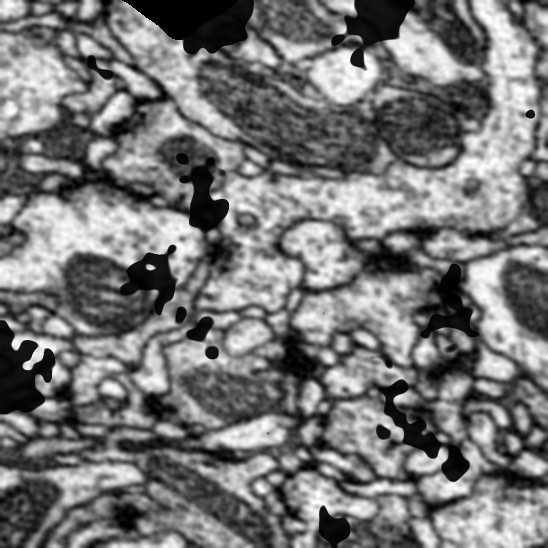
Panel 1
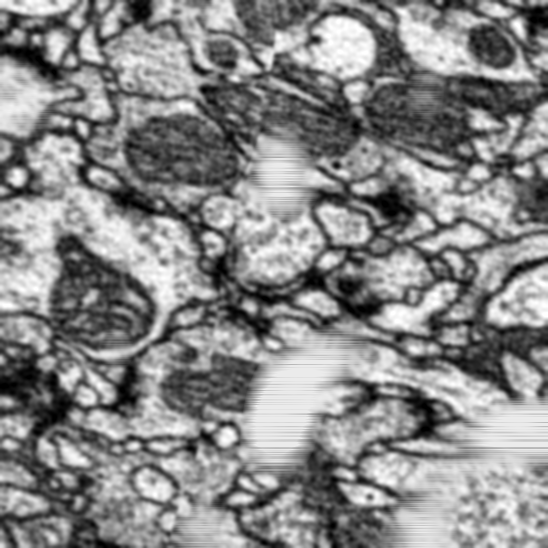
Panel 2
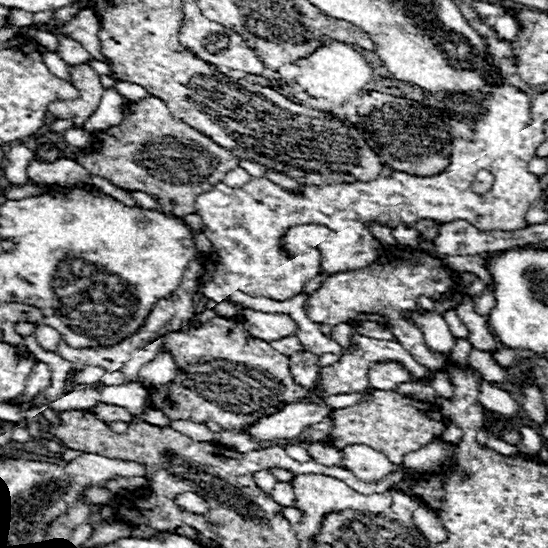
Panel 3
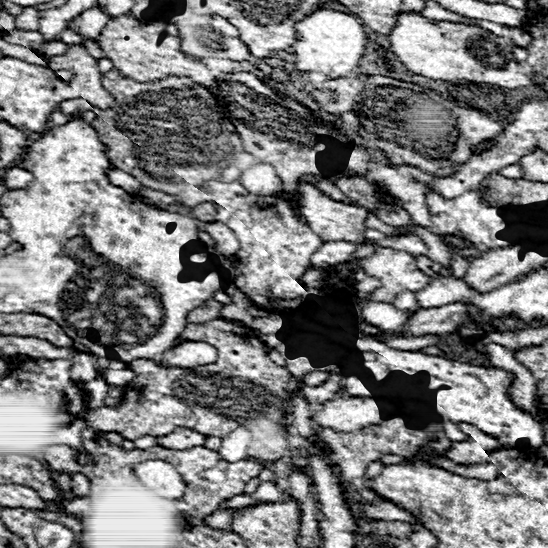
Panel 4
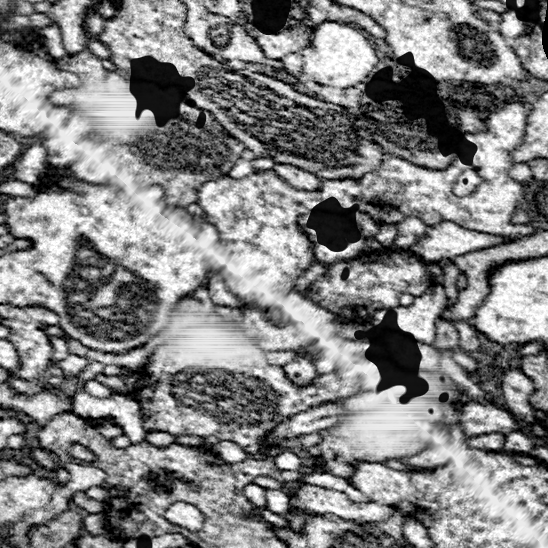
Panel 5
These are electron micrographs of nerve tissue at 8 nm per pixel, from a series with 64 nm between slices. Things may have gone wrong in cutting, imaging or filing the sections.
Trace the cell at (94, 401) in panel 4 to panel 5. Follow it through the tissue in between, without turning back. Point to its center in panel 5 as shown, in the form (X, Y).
(99, 391)

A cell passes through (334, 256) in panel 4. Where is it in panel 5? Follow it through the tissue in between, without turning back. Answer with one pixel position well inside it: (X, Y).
(316, 269)

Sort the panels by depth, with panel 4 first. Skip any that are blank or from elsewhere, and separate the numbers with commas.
4, 2, 5, 3, 1

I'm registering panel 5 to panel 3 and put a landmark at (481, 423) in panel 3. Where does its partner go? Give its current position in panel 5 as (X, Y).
(464, 425)

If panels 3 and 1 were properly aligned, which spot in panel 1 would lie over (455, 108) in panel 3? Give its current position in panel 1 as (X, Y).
(466, 102)

